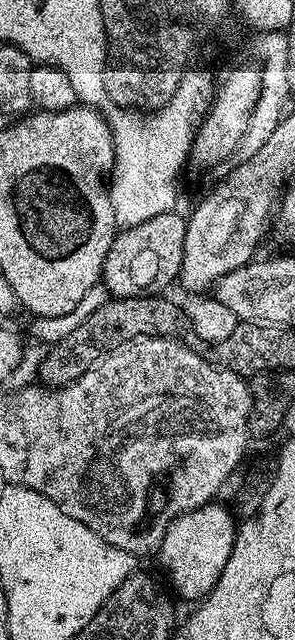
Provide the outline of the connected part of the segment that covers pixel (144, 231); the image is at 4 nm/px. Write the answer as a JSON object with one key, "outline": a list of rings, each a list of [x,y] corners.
{"outline":[[[180,213],[156,215],[117,234],[104,259],[100,280],[111,298],[157,297],[165,294],[166,288],[178,281],[184,259],[187,222],[187,218],[181,217]]]}

